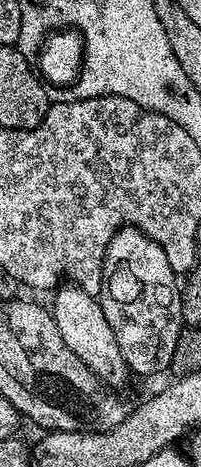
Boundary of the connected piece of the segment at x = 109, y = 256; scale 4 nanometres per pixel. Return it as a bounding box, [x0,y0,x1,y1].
[100,225,184,375]

